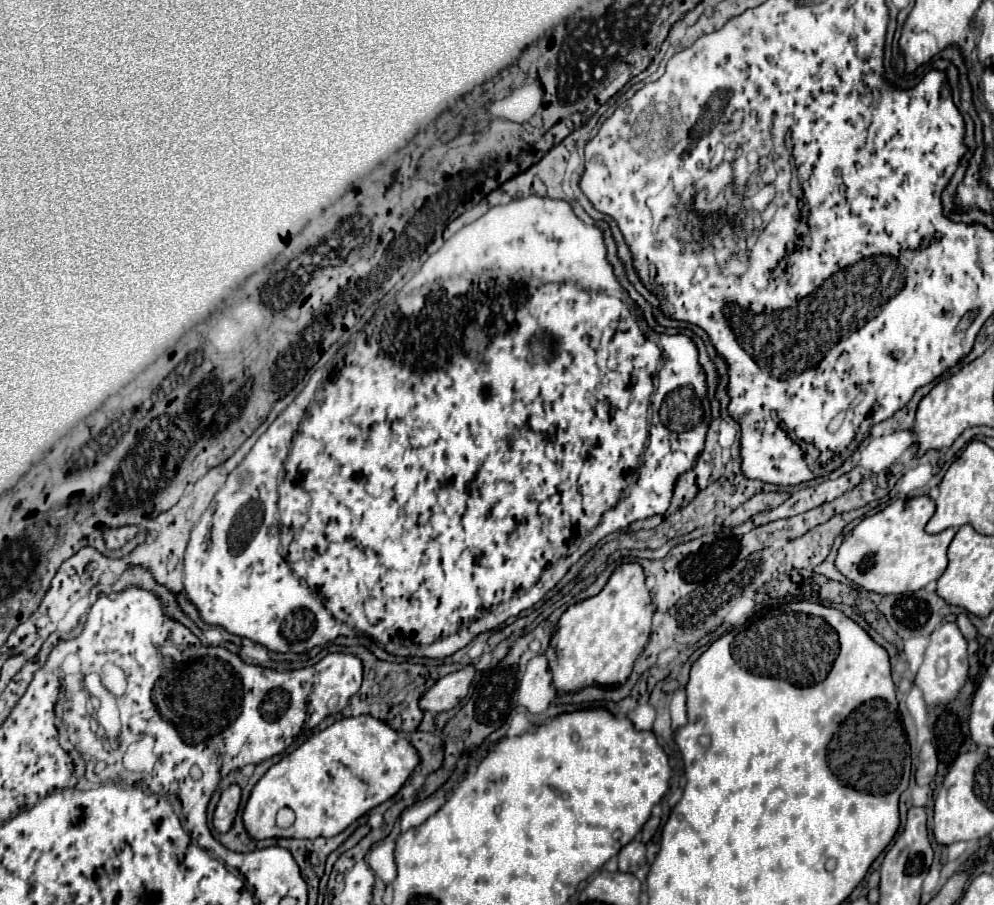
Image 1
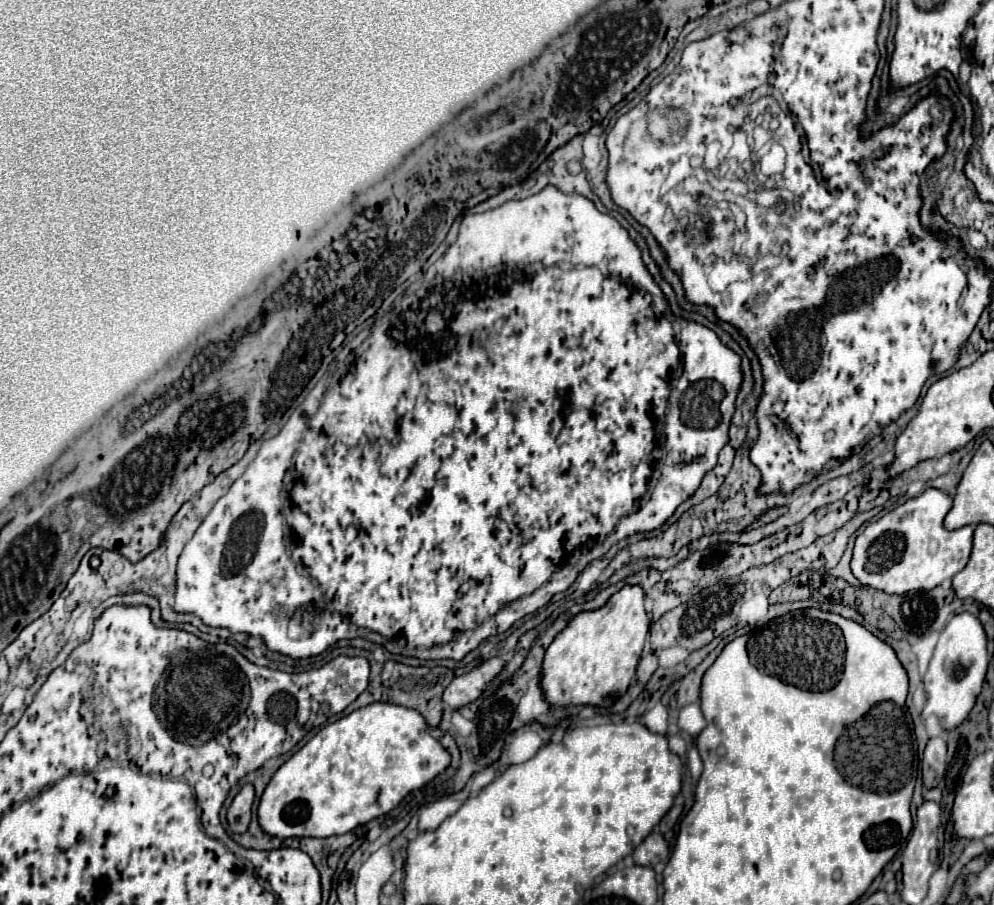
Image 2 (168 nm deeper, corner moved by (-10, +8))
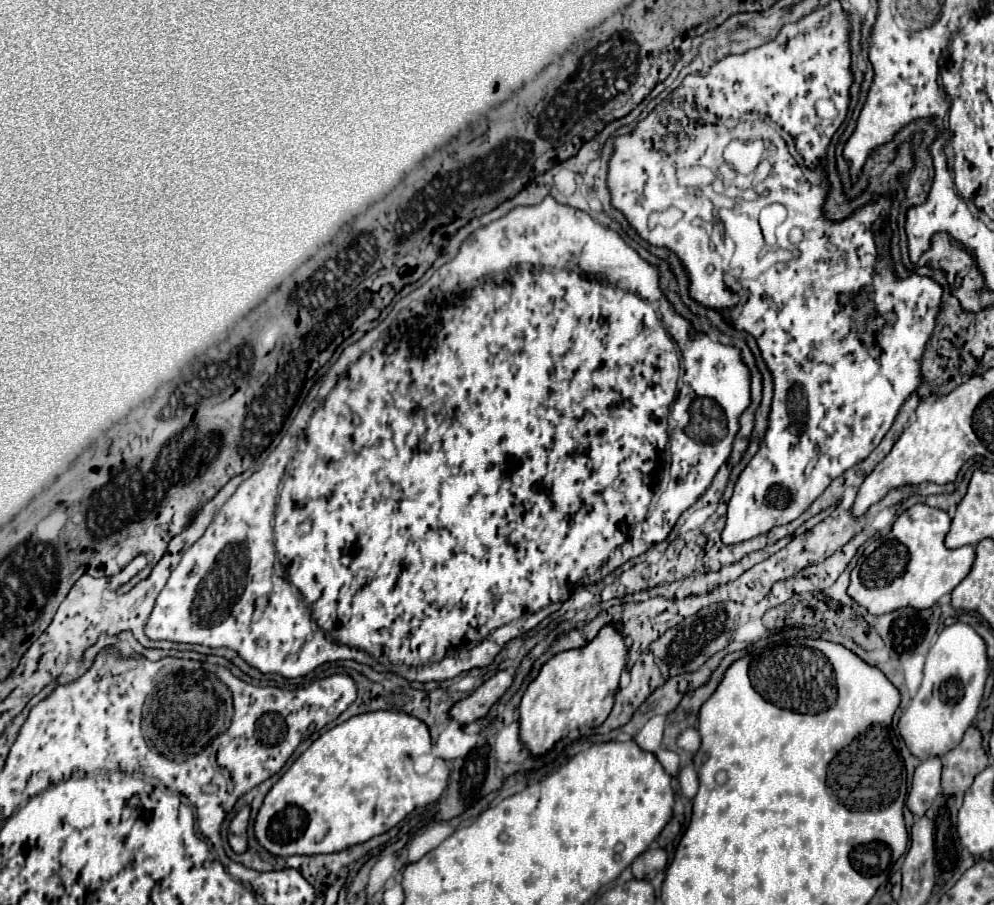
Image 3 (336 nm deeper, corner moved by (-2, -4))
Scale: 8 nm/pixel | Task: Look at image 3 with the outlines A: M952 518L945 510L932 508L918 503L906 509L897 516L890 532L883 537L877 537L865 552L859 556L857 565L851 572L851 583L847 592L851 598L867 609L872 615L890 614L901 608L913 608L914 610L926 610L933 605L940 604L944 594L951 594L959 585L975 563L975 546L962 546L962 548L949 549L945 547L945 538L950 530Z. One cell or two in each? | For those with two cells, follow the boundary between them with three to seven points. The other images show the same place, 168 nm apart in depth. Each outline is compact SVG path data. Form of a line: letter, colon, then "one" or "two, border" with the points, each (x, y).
A: one

